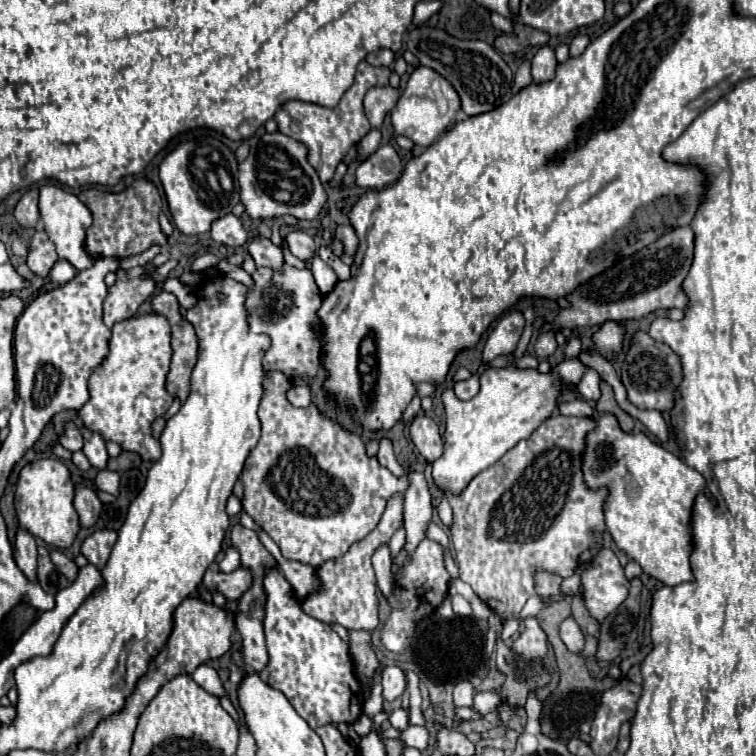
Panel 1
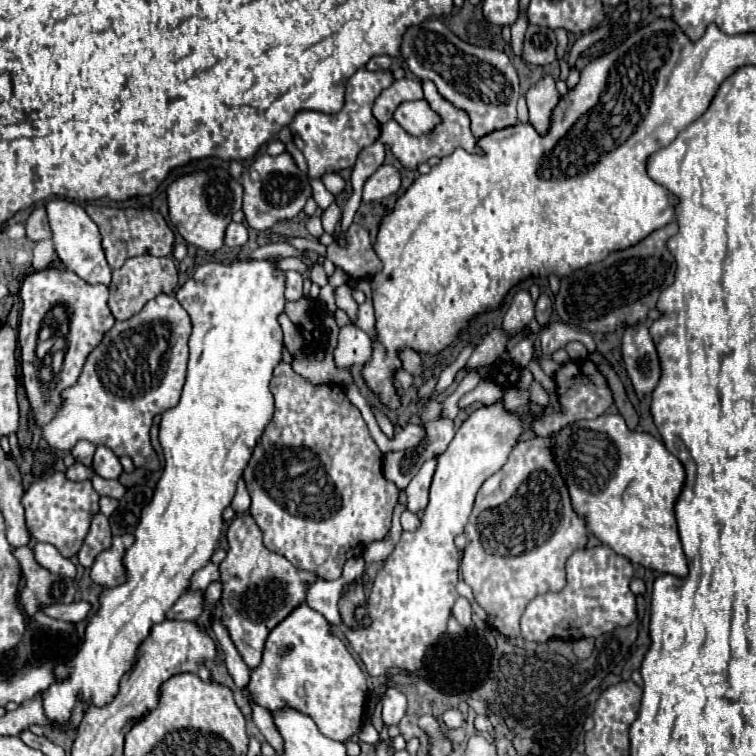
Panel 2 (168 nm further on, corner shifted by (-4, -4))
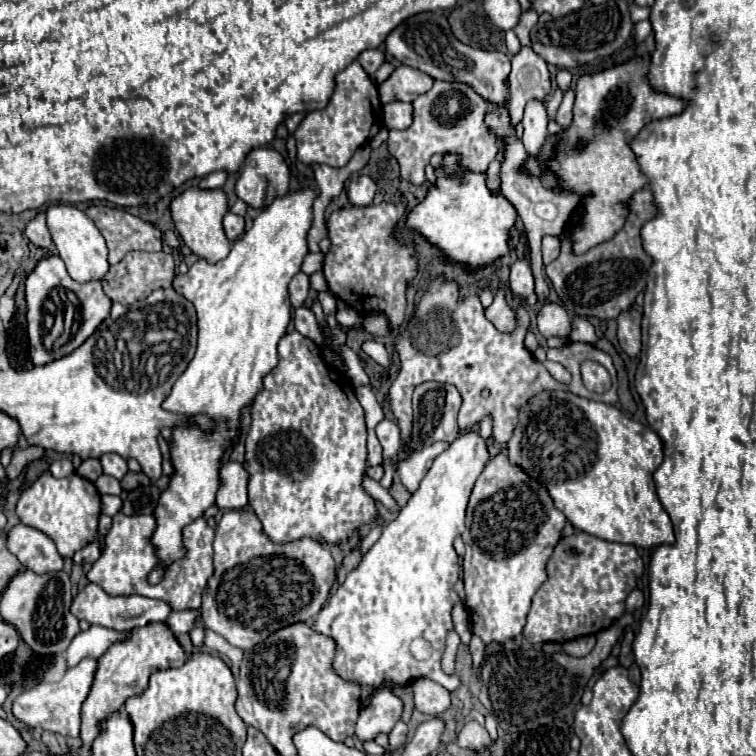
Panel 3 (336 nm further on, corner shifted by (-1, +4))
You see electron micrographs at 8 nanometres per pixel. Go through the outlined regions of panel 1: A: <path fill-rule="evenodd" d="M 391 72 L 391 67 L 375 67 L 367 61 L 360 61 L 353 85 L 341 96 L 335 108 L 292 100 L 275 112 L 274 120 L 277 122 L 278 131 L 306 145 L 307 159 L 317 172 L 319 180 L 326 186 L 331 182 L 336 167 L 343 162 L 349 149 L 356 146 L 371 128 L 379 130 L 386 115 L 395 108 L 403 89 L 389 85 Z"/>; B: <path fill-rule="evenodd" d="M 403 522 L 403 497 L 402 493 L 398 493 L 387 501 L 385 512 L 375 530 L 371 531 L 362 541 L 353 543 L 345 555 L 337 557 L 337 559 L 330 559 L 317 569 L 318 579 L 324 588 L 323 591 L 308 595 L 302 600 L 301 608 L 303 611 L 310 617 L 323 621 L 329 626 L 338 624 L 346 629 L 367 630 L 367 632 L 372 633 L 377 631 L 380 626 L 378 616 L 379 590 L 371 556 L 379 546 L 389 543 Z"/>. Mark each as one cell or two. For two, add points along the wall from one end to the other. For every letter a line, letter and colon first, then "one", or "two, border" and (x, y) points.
A: two, border (388, 85), (373, 86), (364, 95), (364, 115), (372, 127)
B: one

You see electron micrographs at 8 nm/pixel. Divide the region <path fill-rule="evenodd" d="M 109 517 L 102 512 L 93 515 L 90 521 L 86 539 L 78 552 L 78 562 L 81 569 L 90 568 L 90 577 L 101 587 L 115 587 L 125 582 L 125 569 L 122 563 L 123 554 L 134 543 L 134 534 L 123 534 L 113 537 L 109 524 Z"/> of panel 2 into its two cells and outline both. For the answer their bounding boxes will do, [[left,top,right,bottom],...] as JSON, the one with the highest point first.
[[77,512,112,569],[90,534,134,587]]

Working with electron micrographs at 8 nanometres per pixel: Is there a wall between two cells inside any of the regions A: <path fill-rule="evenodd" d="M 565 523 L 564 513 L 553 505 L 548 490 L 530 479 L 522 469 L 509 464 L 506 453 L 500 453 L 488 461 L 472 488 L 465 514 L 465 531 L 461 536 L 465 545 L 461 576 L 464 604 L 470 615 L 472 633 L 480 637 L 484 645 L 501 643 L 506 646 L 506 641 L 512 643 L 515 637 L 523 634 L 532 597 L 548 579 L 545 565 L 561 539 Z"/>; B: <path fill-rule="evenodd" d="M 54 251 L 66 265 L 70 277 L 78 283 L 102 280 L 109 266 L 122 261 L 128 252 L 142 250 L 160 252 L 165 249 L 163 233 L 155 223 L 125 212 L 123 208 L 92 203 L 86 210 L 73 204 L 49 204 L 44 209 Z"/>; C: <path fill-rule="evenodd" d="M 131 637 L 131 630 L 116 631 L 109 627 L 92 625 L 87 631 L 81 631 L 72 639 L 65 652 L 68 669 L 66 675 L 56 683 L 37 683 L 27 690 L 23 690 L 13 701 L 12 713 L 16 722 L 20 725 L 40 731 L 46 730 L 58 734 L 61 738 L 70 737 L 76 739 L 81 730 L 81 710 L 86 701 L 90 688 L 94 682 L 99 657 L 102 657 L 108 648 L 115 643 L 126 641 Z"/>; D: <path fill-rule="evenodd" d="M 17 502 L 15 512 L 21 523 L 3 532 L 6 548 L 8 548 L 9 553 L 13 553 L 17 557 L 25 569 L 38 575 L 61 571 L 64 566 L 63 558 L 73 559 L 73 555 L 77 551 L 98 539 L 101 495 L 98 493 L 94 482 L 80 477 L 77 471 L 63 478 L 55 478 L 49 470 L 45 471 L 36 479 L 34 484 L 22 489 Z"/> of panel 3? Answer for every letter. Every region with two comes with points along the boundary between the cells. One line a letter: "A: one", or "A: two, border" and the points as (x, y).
A: one
B: two, border (85, 210), (85, 214), (95, 224), (105, 241), (109, 265)
C: two, border (97, 659), (87, 656), (68, 668)
D: two, border (21, 523), (41, 530), (55, 545), (57, 552), (62, 558)

